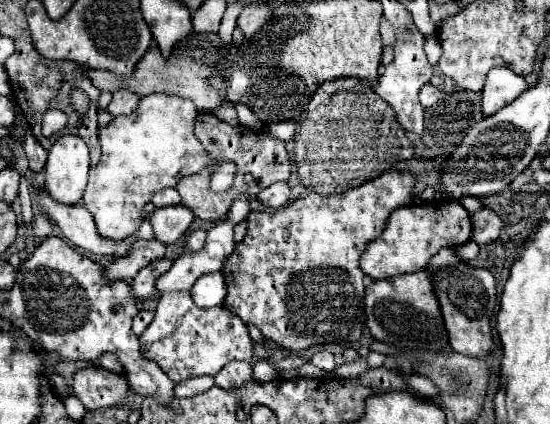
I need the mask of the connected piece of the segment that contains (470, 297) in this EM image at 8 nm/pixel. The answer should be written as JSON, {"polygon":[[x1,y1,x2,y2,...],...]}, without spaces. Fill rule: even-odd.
{"polygon":[[441,249,431,263,427,265,427,271,431,273,431,281,435,285,435,293,439,297,439,305,443,311,445,327,449,333,451,347,467,357,483,359,495,349,495,341,491,335,491,315,495,309,495,281,493,275,483,267,463,265,457,259,455,249]]}

